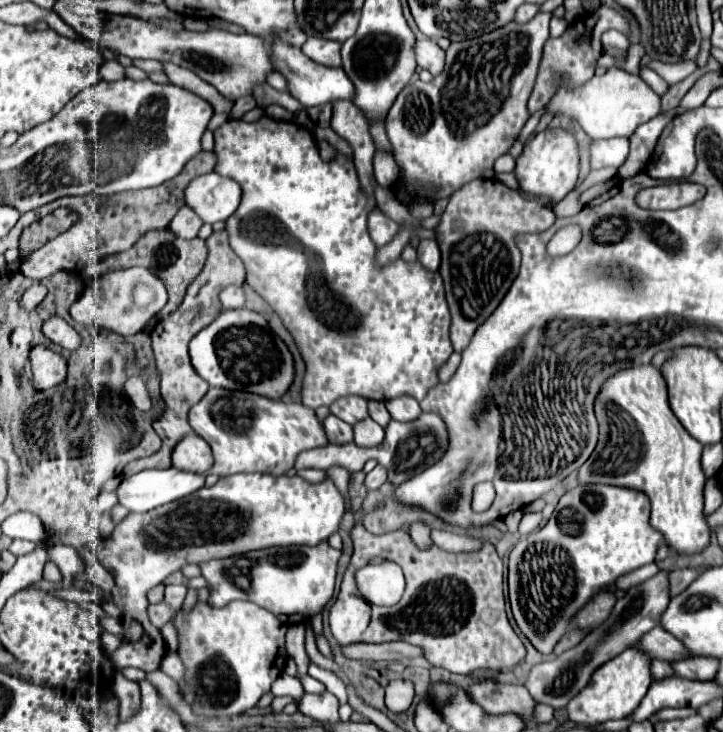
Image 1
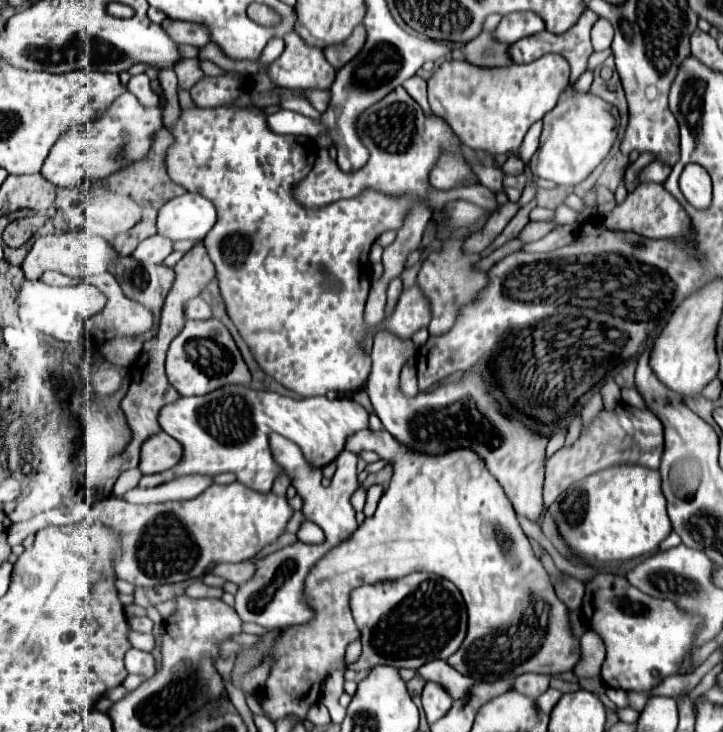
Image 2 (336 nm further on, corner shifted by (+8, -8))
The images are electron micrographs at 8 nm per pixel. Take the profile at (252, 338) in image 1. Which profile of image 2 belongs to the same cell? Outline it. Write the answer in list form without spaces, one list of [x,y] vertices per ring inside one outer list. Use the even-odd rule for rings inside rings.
[[[218,319],[186,321],[184,329],[174,337],[166,355],[166,375],[180,395],[206,395],[224,385],[248,385],[250,371],[230,335]]]

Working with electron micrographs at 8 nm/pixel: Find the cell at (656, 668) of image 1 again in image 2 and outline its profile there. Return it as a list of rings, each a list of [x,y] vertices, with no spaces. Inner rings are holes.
[[[598,573],[588,579],[584,587],[582,613],[588,627],[604,641],[606,661],[600,677],[608,687],[624,691],[650,691],[664,677],[678,673],[678,663],[692,645],[700,617],[682,613],[672,601],[640,593],[622,575]],[[652,671],[660,671],[660,677],[652,677]]]

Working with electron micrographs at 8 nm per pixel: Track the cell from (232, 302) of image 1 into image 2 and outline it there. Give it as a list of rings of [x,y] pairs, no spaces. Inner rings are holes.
[[[194,297],[194,299],[186,301],[184,317],[186,319],[208,319],[208,317],[212,317],[212,311],[206,301],[202,301],[200,297]]]

